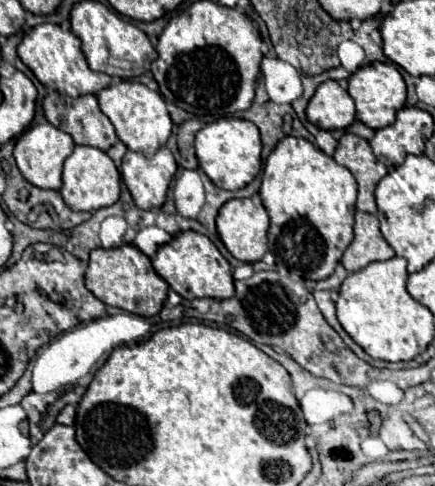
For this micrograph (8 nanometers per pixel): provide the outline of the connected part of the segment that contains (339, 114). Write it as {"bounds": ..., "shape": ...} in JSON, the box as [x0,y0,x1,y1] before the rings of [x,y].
{"bounds":[307,81,355,129],"shape":[[[325,81],[309,99],[307,119],[319,129],[345,129],[355,121],[355,103],[337,81]]]}

